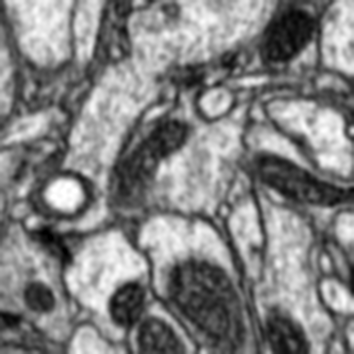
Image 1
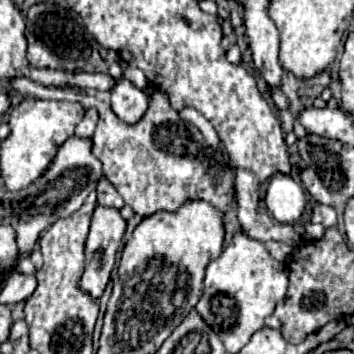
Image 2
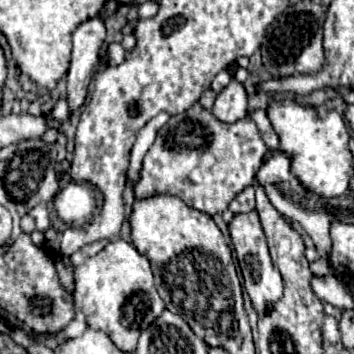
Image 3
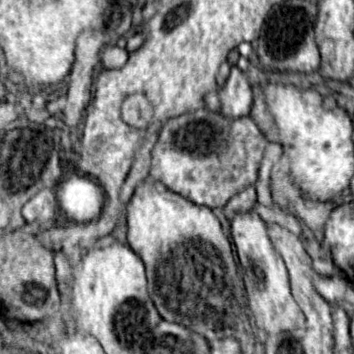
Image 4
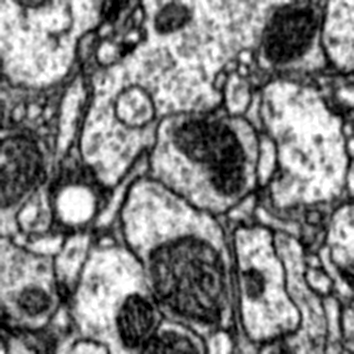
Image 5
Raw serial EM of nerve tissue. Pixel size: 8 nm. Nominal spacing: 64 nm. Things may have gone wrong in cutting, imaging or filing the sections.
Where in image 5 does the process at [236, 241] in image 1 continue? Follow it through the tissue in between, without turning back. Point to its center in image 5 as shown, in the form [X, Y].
[266, 310]

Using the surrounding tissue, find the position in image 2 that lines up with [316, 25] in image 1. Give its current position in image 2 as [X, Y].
[28, 29]

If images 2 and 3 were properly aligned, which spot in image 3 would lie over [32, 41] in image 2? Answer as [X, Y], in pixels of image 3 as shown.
[318, 42]

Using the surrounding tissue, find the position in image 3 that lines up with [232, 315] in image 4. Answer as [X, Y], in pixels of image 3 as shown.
[228, 314]

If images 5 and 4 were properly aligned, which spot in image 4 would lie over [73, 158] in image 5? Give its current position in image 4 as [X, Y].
[79, 153]

